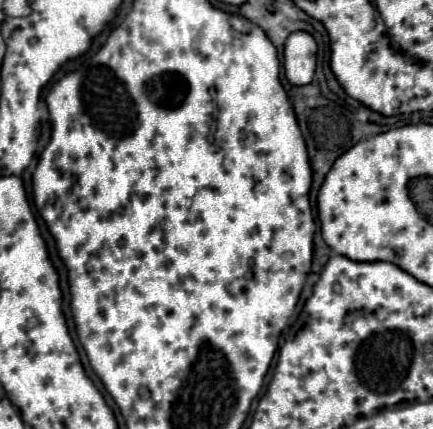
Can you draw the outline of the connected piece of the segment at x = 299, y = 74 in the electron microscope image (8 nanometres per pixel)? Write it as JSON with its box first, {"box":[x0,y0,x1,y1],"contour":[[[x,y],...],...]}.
{"box":[284,32,316,86],"contour":[[[294,32],[284,44],[284,72],[290,84],[304,86],[316,68],[316,42],[306,32]]]}

